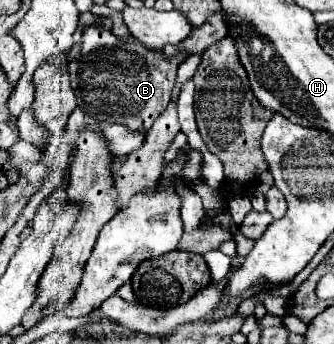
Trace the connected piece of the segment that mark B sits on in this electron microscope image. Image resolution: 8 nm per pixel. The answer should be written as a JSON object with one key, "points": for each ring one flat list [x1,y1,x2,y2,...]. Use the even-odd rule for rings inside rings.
{"points":[[89,26,83,32,81,52,69,60,71,86,77,106,93,120,119,122,131,130,147,132,153,120,169,104,177,68,187,60,187,56,187,50,177,50,175,56,167,58,161,50,149,50,141,42,115,38,107,28,99,30]]}

